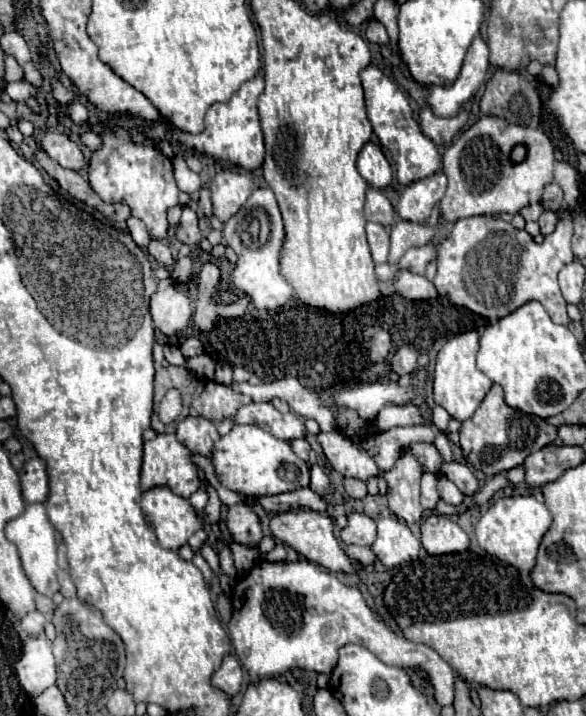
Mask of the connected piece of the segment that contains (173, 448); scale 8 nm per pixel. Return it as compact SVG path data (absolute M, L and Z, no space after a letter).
M158 434L154 440L144 442L140 478L142 478L142 490L152 488L154 484L166 484L172 492L178 492L178 496L182 498L190 498L190 494L202 486L200 470L192 460L192 452L182 442L178 442L174 434Z

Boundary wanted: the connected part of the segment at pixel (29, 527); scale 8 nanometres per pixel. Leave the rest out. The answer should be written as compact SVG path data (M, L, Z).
M28 504L26 512L22 516L18 516L18 520L12 520L10 524L6 524L6 536L8 536L8 540L12 540L18 546L24 572L30 578L36 592L40 592L44 596L54 596L60 590L58 578L56 578L56 570L58 570L56 536L54 536L54 528L46 516L44 504Z

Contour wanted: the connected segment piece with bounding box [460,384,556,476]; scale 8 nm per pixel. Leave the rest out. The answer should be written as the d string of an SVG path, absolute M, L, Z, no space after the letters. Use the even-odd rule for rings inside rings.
M494 384L490 388L490 392L486 394L486 398L482 400L482 404L478 406L478 410L474 412L474 416L470 420L462 422L460 446L462 446L466 460L476 470L484 472L486 476L496 476L500 472L506 472L514 466L524 464L524 460L532 452L550 444L554 440L554 436L556 436L556 428L550 426L546 420L510 408L504 402L502 386Z

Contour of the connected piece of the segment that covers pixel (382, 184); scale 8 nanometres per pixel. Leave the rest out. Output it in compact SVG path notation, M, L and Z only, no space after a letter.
M364 144L358 154L358 172L374 188L386 188L392 182L392 166L378 146Z

